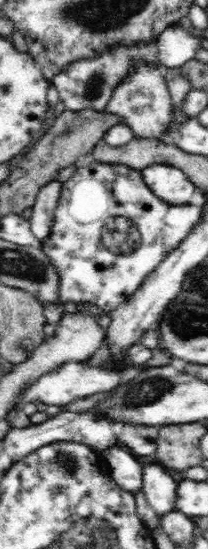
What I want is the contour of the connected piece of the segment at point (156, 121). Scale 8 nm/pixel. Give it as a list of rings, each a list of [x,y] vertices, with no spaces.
[[[138,64],[134,71],[113,89],[106,109],[110,114],[116,115],[118,123],[130,126],[134,138],[165,140],[164,135],[173,119],[173,107],[164,70],[160,65]]]

